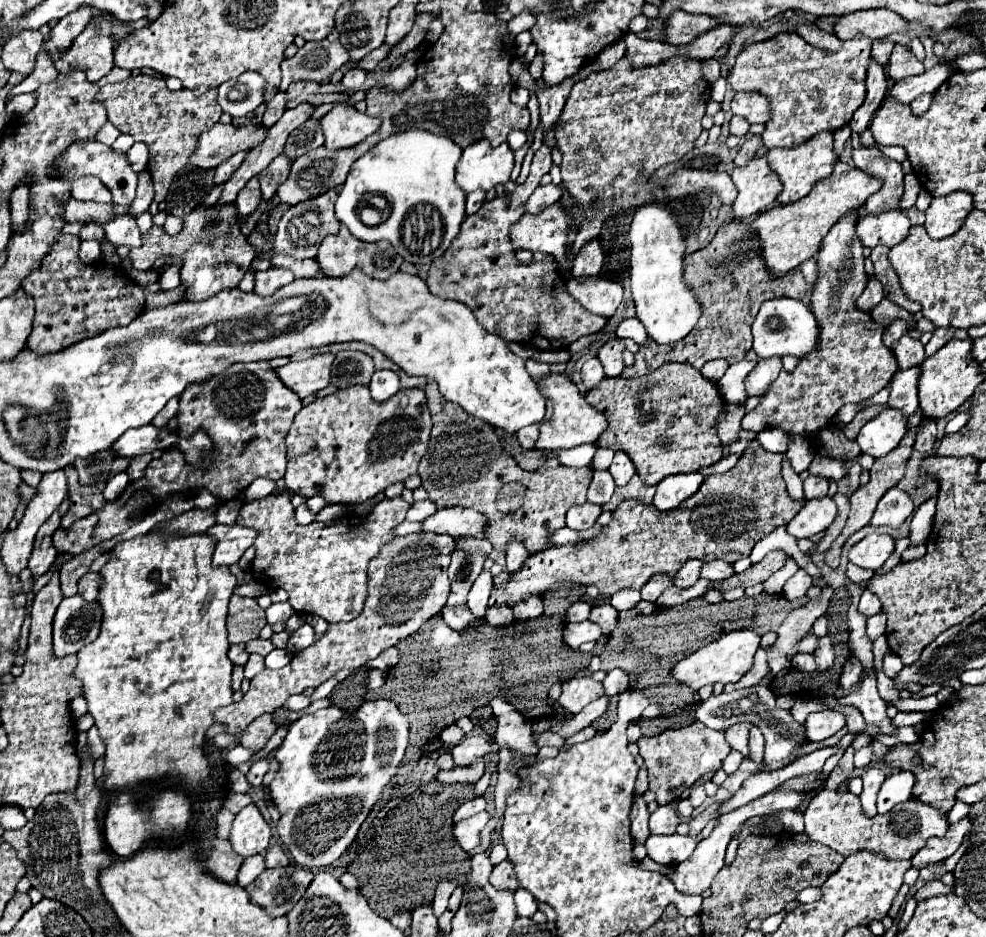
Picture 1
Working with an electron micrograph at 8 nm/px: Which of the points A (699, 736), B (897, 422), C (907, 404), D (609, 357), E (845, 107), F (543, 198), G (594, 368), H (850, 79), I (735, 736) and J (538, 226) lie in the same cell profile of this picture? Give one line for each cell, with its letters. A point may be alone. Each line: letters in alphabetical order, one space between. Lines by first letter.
A
B
C
D
E H
F
G
I
J

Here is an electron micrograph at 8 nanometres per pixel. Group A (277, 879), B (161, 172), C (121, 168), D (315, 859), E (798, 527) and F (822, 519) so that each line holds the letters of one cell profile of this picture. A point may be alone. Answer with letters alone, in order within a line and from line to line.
A
B
C
D
E F

